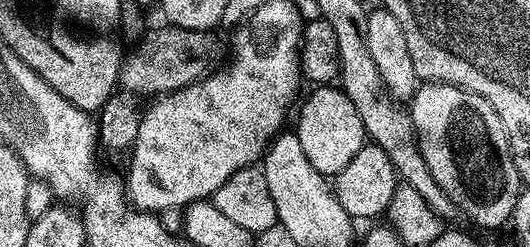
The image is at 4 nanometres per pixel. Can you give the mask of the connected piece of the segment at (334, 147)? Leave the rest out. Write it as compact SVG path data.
M321 84L309 94L309 99L301 106L301 115L297 118L295 133L299 144L303 144L303 153L307 160L326 176L335 176L355 160L355 156L367 145L367 135L355 104L345 91L333 84Z

